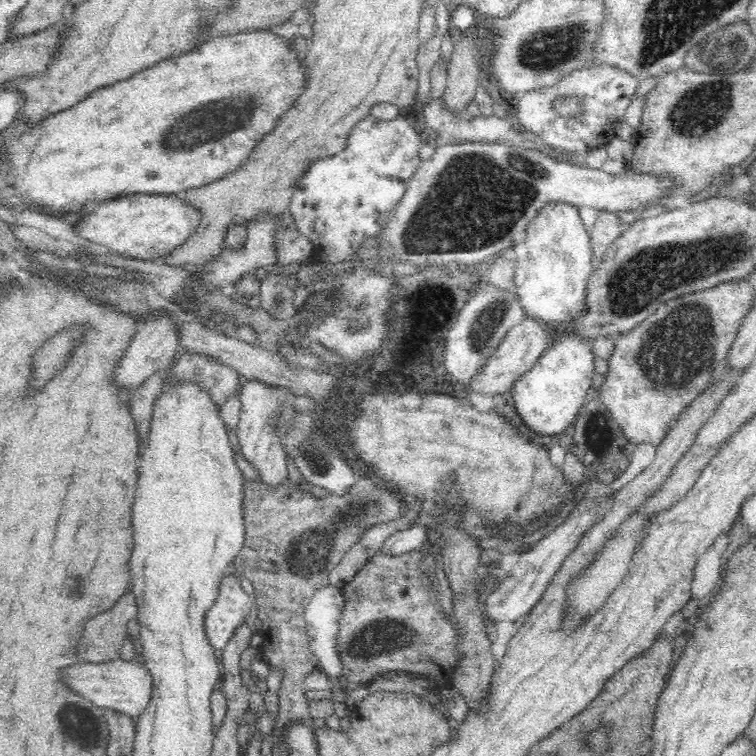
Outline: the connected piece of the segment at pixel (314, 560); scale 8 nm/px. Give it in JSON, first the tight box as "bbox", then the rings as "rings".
{"bbox":[233,474,405,740],"rings":[[[372,474],[360,476],[360,480],[350,488],[350,492],[342,496],[328,494],[324,498],[316,498],[305,493],[302,498],[296,499],[289,495],[289,485],[281,488],[268,488],[266,484],[248,479],[244,476],[243,486],[243,521],[245,524],[244,548],[234,558],[233,562],[237,574],[250,581],[255,592],[255,603],[258,605],[258,618],[263,621],[261,634],[263,642],[258,652],[267,658],[268,666],[278,667],[284,671],[284,681],[280,688],[280,710],[273,726],[273,738],[280,740],[282,730],[290,722],[306,722],[310,720],[309,700],[304,693],[307,692],[304,680],[306,676],[318,669],[318,659],[310,650],[309,638],[304,619],[306,606],[314,593],[324,586],[330,585],[330,574],[339,566],[346,552],[356,544],[360,536],[372,528],[374,524],[390,522],[403,515],[405,501],[396,490],[388,490],[384,480]]]}

